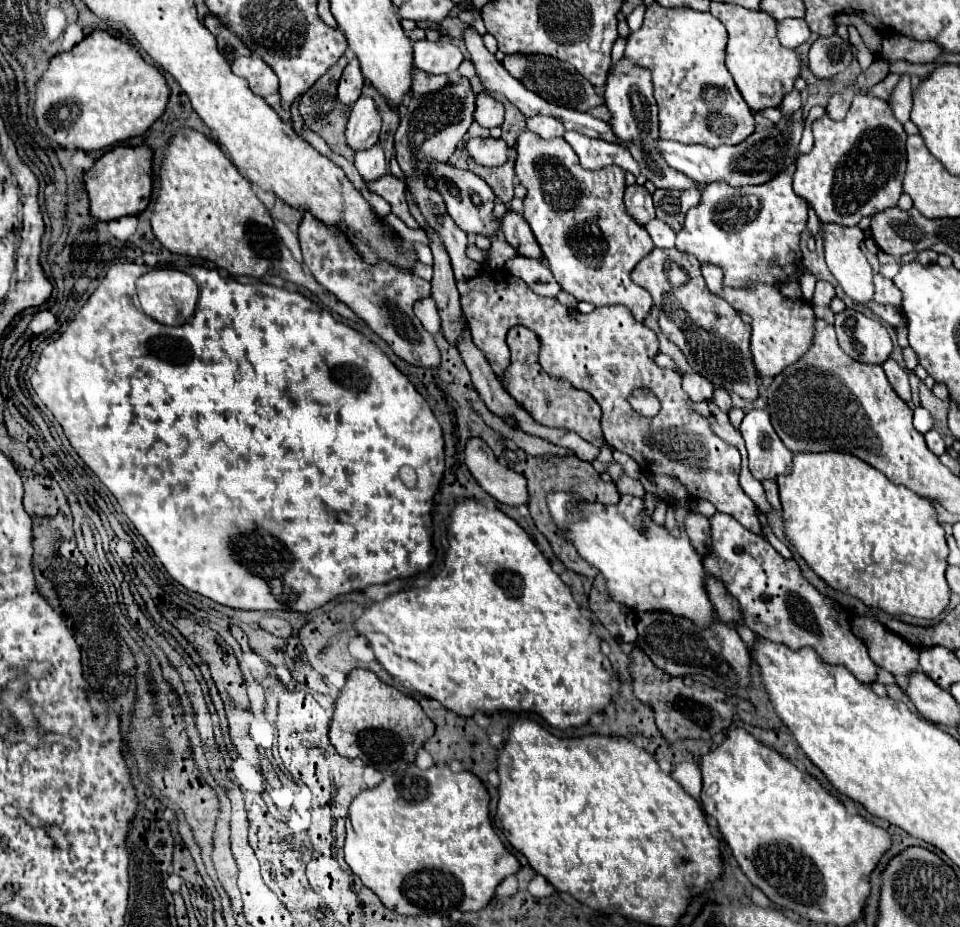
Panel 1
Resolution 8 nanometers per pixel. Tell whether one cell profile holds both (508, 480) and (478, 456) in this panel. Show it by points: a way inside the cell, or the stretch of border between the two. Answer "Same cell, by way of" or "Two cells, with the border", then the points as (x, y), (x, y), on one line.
Same cell, by way of (493, 467)

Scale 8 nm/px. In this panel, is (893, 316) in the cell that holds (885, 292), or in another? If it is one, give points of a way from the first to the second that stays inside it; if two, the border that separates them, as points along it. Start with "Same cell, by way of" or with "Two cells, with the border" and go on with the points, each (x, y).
Two cells, with the border (873, 300), (875, 301), (875, 304), (885, 306), (889, 305), (901, 308)

